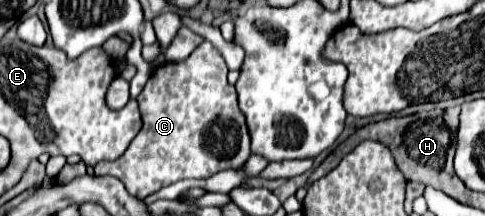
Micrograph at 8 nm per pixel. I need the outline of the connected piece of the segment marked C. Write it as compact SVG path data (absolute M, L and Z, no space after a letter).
M201 43L185 61L165 63L153 69L145 89L139 93L137 103L141 111L143 127L135 135L127 153L117 161L99 161L95 165L95 175L113 175L123 181L127 191L139 199L157 193L159 189L181 181L181 179L205 179L223 169L241 167L251 151L249 151L249 133L245 125L245 115L237 105L235 87L227 83L227 65L221 53L209 43Z

